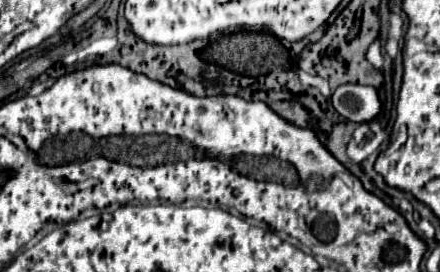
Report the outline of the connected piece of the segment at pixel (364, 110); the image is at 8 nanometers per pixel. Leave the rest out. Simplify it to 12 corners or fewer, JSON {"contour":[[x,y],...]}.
{"contour":[[341,85],[331,103],[355,123],[371,121],[381,103],[365,85]]}

